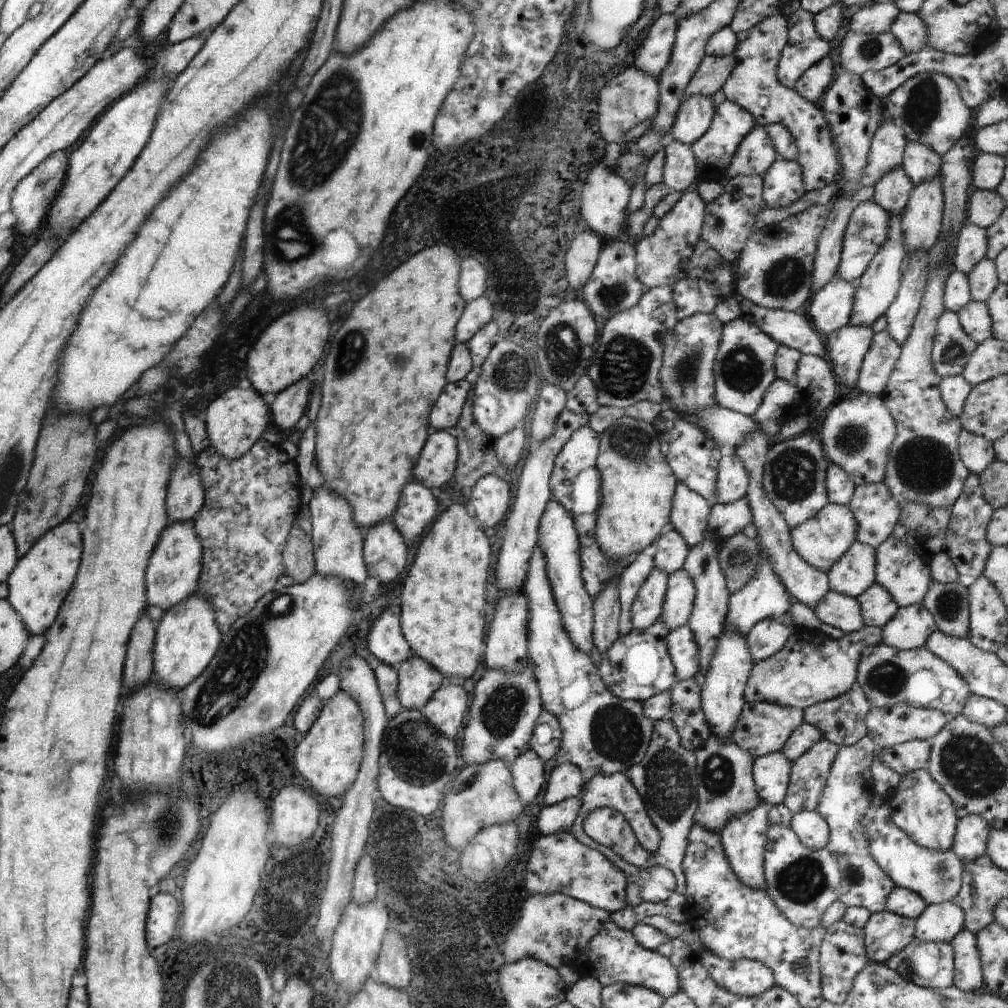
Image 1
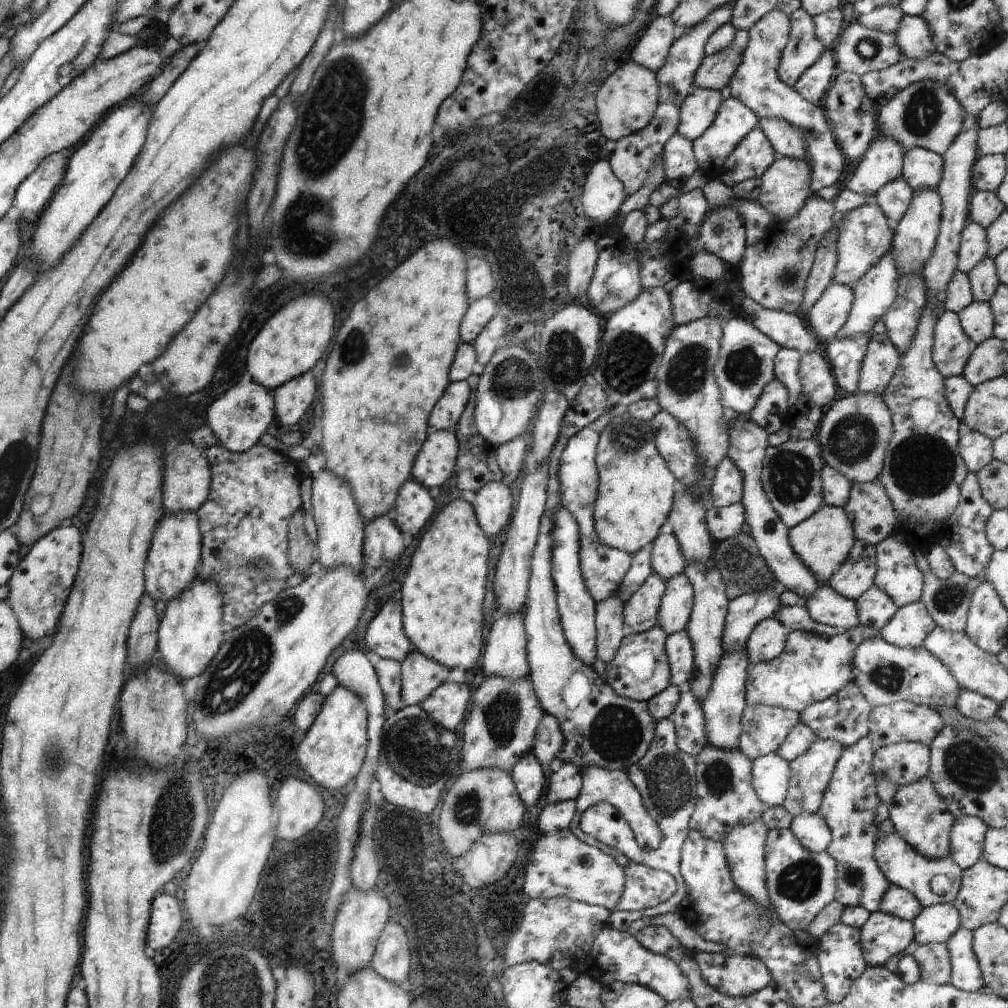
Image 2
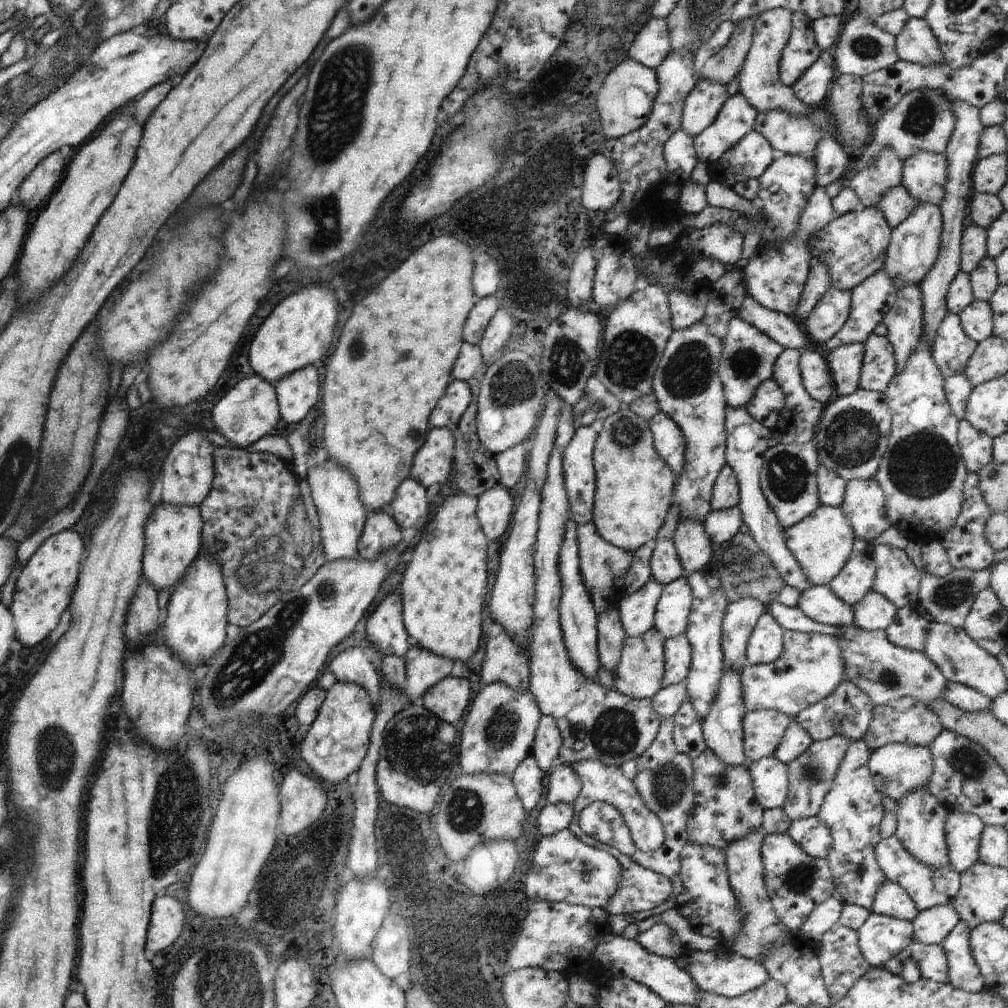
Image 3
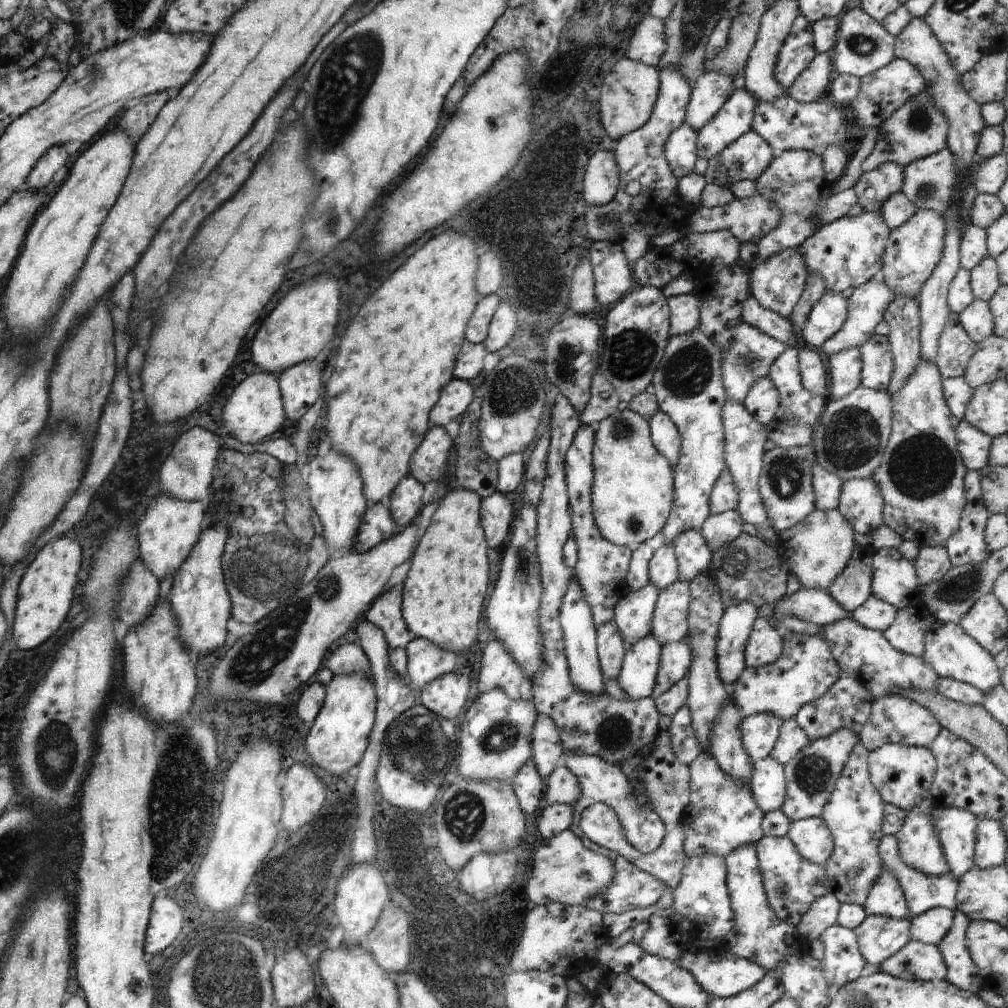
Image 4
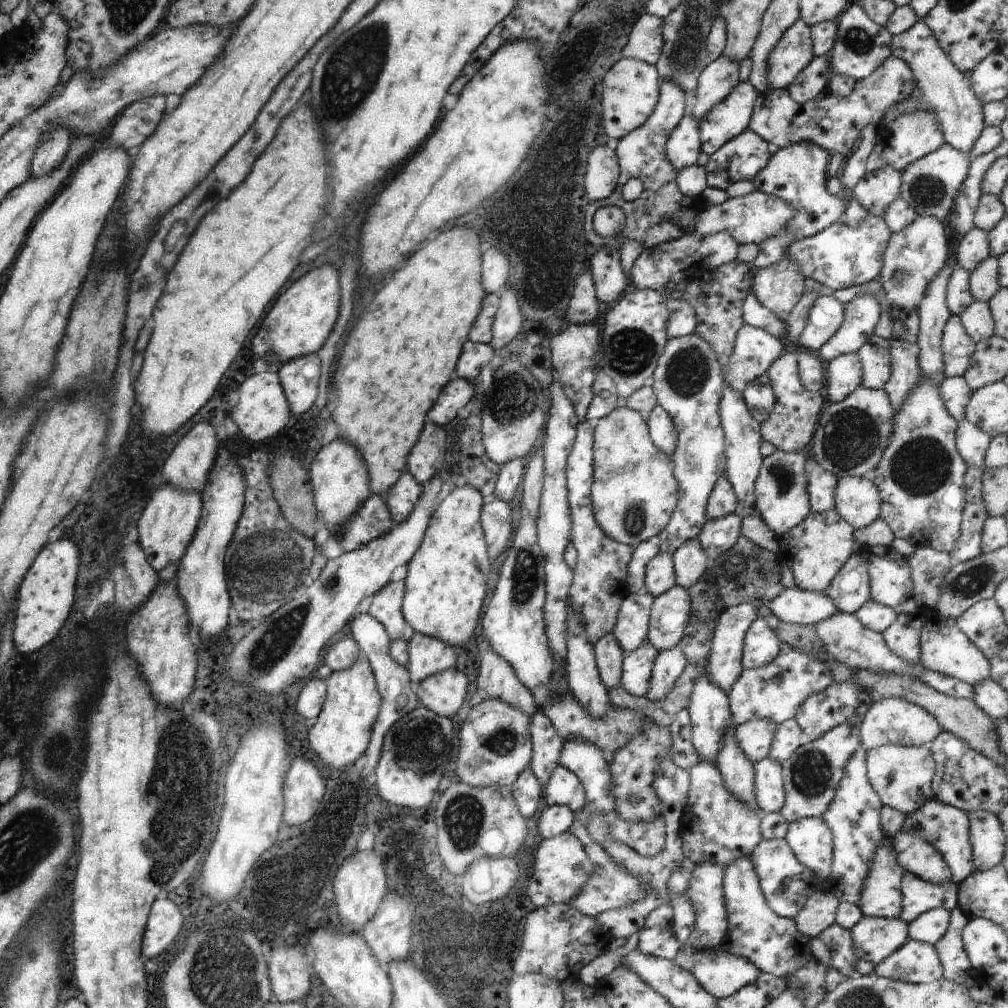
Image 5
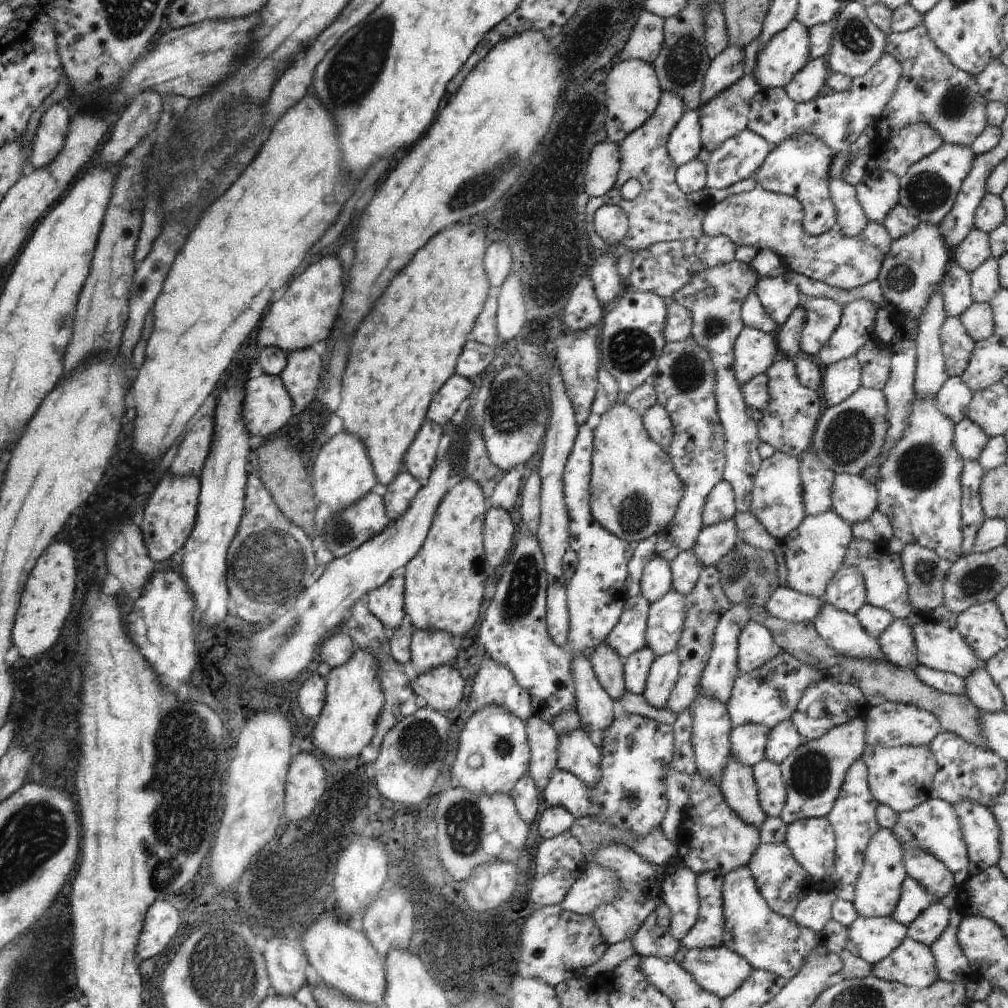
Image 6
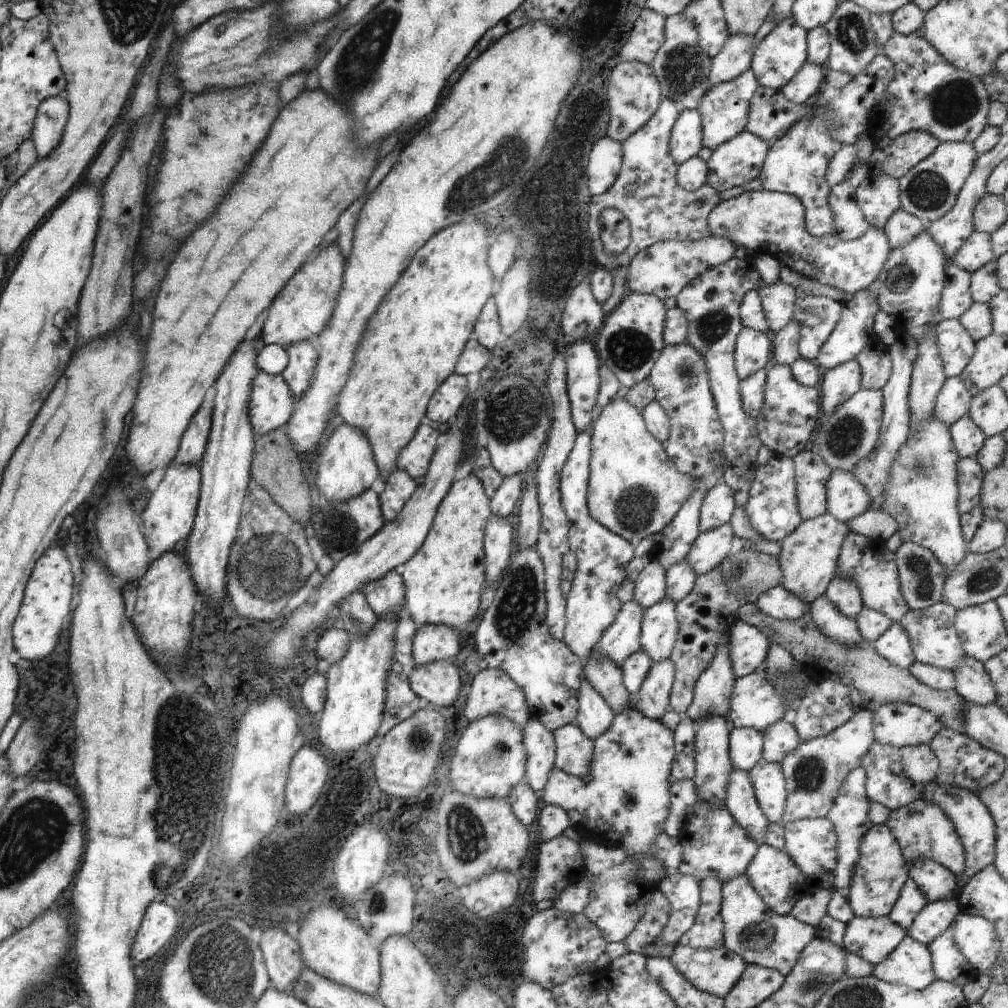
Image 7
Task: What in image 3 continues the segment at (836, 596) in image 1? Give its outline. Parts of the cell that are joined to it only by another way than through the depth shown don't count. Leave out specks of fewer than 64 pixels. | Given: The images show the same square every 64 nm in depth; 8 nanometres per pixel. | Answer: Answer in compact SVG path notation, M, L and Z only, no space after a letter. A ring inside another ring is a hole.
M812 586L799 594L794 606L809 620L835 628L853 624L852 606L835 598L828 586Z

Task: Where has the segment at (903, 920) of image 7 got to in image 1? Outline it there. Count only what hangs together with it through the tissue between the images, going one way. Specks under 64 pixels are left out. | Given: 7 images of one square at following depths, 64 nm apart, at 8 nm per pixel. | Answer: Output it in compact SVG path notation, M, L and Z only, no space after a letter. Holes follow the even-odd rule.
M874 794L863 814L861 830L863 830L863 838L867 840L871 858L896 887L911 890L926 905L950 901L960 887L961 862L957 860L957 856L951 849L945 852L933 852L933 850L925 850L917 846L915 842L911 842L909 836L891 822L889 806L888 797Z

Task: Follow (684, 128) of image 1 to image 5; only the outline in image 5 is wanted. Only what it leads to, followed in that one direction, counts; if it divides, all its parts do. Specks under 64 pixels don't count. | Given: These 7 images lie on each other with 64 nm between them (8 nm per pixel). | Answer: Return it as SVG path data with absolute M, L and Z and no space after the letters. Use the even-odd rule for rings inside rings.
M720 55L709 62L697 78L695 94L690 96L688 113L693 120L703 118L717 102L721 102L730 90L739 82L737 69L739 64L733 58Z

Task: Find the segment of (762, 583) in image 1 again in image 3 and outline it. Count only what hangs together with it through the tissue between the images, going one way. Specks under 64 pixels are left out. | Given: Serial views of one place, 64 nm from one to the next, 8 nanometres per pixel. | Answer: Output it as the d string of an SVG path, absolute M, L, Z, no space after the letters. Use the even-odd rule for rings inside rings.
M752 598L728 603L722 618L721 649L722 672L741 670L746 662L744 655L747 639L761 613L768 610L768 604L761 604Z

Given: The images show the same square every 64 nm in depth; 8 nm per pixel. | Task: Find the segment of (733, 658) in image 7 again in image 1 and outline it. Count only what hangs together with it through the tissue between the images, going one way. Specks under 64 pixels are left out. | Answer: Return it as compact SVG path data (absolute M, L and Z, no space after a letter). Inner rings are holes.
M780 619L760 620L747 632L745 644L753 663L765 660L781 650L792 627L782 624Z

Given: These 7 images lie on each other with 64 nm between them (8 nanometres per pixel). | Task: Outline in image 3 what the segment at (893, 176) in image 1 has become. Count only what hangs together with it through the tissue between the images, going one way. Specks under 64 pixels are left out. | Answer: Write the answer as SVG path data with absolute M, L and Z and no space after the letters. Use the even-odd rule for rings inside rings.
M901 185L886 190L885 194L875 203L875 206L885 217L885 222L887 222L889 228L895 228L895 226L901 224L905 217L911 214L915 205L915 200L909 196L909 192Z

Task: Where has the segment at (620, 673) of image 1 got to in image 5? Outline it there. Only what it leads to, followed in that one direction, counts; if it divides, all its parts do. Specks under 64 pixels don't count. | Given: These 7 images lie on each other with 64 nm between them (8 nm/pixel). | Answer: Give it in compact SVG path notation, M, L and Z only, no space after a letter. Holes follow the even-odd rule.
M645 641L633 652L624 654L621 667L621 687L629 694L644 697L649 686L649 674L654 666L657 650Z

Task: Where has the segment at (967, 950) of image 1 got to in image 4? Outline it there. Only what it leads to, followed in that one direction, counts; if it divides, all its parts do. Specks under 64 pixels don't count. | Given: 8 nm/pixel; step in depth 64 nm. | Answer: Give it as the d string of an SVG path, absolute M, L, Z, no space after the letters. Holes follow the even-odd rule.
M953 909L951 926L947 934L937 942L936 947L945 964L945 979L961 990L974 993L983 988L983 979L969 958L965 946L965 930L968 924L967 917Z

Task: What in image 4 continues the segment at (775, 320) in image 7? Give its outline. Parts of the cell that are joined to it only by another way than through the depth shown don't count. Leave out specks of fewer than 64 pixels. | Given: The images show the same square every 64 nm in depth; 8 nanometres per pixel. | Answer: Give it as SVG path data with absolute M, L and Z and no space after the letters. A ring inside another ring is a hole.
M796 247L788 248L773 254L767 262L754 262L748 264L749 270L749 293L757 302L767 310L779 314L781 318L789 318L793 306L801 296L805 280L808 276L803 264L803 258L799 256Z

